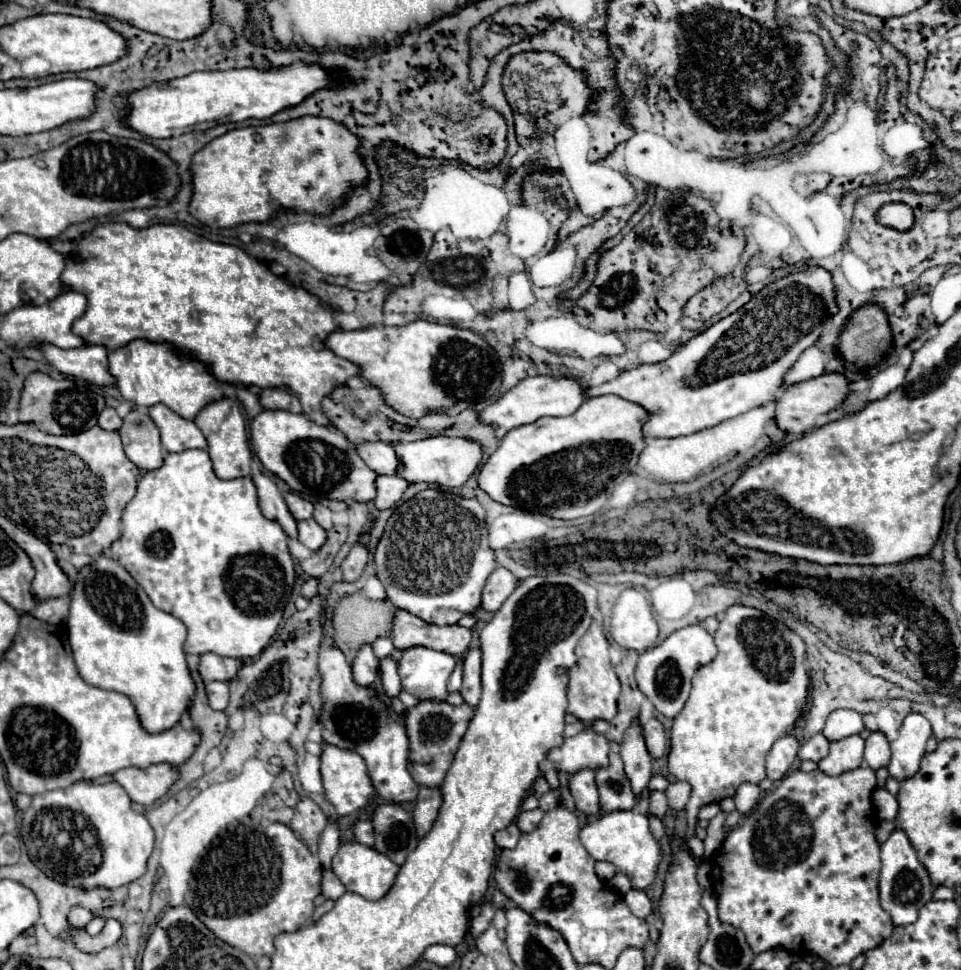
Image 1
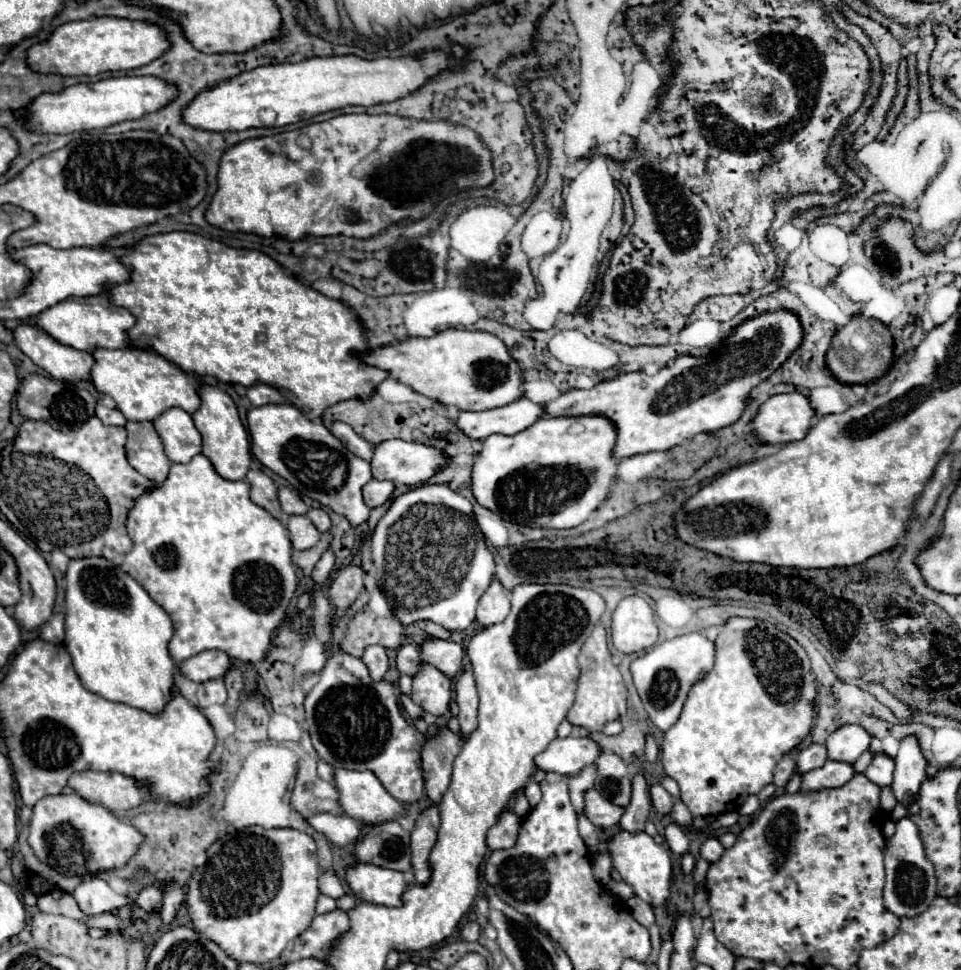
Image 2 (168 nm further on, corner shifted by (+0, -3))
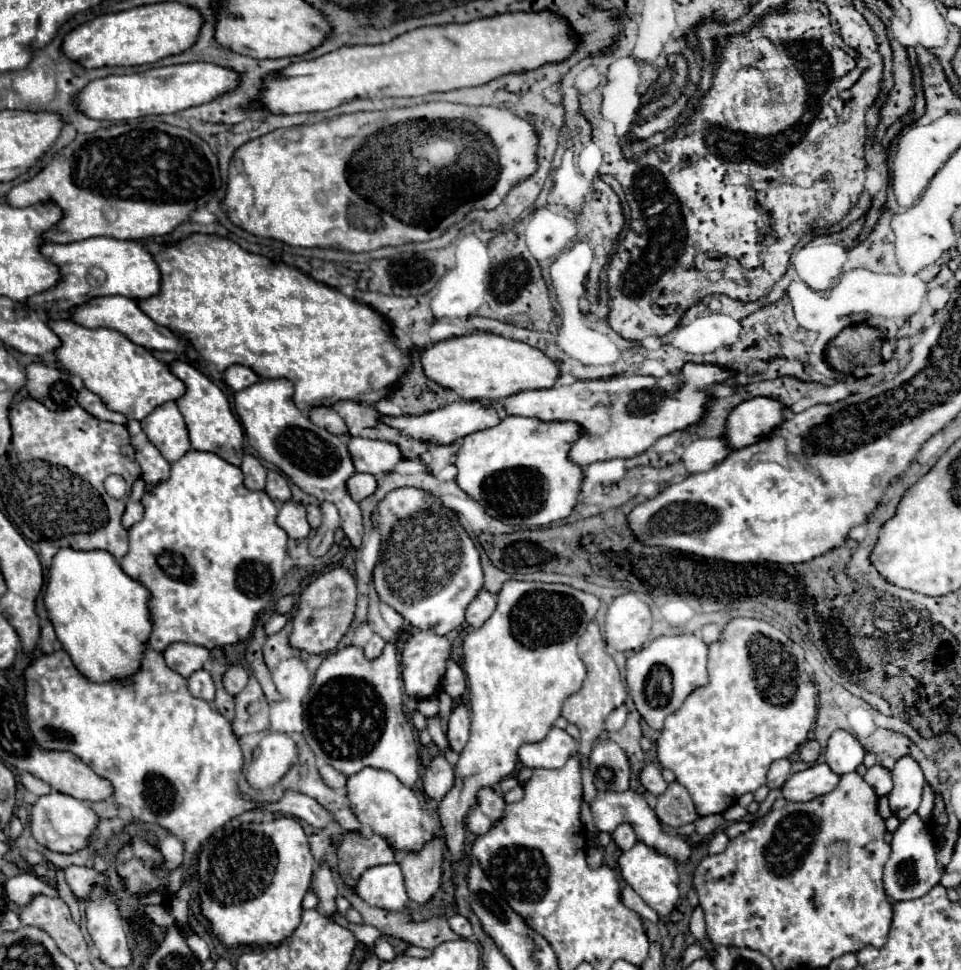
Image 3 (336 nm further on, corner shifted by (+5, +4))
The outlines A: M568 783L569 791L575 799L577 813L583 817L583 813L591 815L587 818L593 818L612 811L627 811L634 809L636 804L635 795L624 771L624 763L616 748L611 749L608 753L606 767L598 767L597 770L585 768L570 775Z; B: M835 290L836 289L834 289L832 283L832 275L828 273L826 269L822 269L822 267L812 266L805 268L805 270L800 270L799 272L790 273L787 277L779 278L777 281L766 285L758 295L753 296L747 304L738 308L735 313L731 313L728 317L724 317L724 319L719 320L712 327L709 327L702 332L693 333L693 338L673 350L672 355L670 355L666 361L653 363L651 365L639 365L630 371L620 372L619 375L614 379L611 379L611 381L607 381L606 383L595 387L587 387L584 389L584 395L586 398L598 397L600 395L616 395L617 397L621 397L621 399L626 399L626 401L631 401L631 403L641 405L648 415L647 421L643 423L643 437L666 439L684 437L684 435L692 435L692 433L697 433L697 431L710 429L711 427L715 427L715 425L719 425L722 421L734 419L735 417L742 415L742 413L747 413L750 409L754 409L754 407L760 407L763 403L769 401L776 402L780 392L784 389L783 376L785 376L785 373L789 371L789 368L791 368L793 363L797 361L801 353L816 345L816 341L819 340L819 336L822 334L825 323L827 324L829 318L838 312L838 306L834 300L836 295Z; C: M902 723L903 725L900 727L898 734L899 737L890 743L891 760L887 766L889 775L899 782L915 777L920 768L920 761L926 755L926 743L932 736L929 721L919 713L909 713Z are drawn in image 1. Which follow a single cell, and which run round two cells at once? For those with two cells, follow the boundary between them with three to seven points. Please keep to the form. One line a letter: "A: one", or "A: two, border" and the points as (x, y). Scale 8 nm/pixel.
A: two, border (596, 770), (595, 784), (599, 807), (603, 812)
B: one
C: one

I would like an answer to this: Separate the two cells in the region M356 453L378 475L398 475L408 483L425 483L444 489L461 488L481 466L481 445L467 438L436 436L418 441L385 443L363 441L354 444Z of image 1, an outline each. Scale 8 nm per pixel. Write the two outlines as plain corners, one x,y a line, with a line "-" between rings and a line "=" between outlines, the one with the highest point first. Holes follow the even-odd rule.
436,436
394,443
393,447
399,461
396,474
408,483
424,481
444,489
461,488
483,462
481,445
467,438
=
363,441
354,444
356,453
378,475
396,475
399,461
393,444
383,441

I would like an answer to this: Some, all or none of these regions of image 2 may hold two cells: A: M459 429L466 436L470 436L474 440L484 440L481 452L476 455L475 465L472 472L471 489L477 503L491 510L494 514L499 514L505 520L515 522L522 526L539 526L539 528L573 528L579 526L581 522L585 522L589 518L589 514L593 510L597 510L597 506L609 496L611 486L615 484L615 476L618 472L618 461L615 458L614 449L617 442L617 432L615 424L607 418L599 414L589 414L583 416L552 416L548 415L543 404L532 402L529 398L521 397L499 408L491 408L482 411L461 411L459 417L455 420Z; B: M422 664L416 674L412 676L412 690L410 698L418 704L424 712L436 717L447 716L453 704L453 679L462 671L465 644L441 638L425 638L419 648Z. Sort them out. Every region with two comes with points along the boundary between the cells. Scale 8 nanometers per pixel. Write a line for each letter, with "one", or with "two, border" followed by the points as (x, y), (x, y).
A: two, border (548, 415), (539, 417), (529, 427), (517, 433), (511, 435), (491, 433), (483, 439)
B: two, border (423, 662), (431, 663), (452, 680)

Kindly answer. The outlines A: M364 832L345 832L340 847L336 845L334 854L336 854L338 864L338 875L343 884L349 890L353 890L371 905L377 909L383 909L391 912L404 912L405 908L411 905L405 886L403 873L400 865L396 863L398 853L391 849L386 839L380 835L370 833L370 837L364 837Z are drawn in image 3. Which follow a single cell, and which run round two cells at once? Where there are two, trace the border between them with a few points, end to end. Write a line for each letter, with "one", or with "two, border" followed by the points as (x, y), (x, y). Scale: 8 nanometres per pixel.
A: two, border (395, 862), (377, 864), (368, 868), (359, 877), (354, 890)

